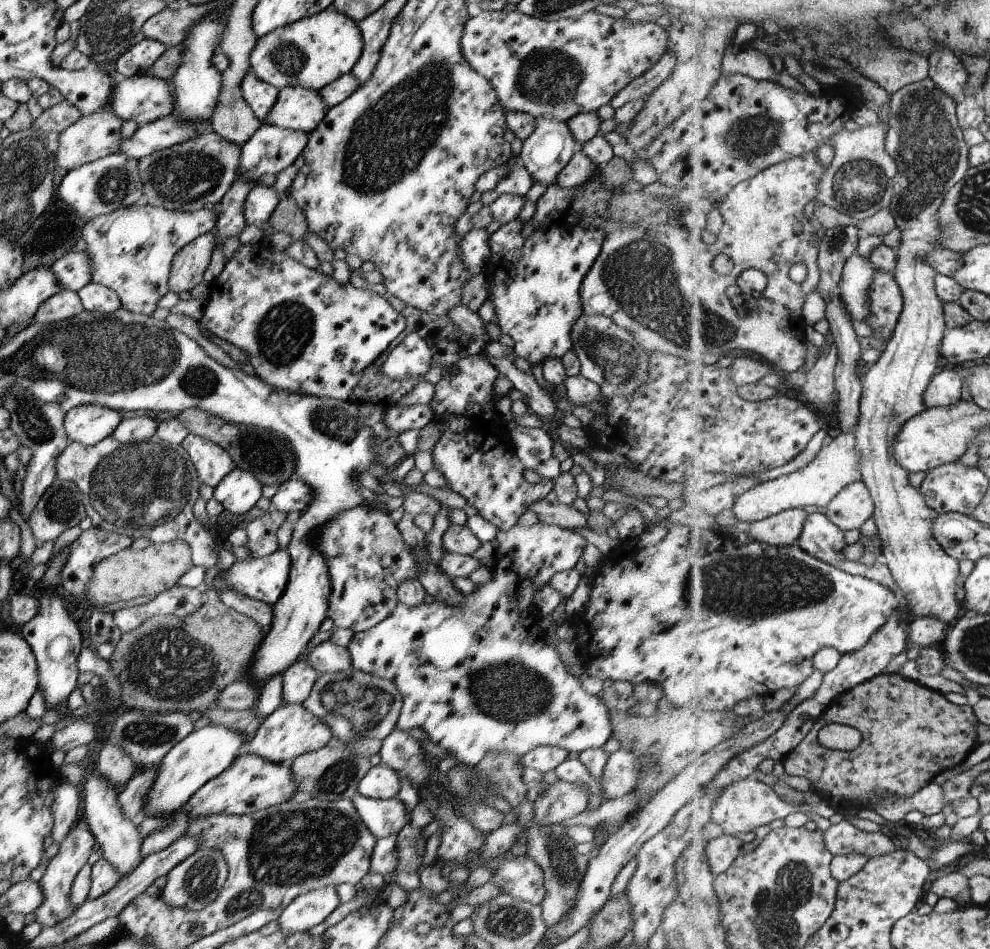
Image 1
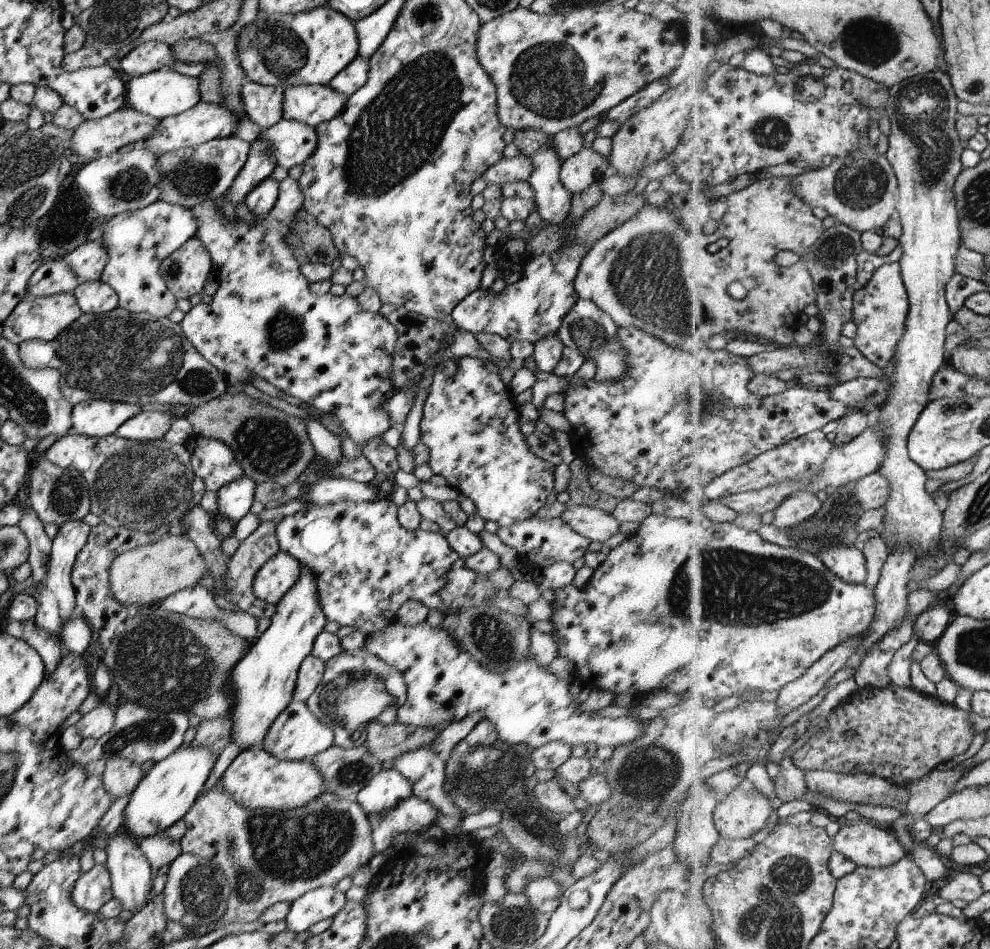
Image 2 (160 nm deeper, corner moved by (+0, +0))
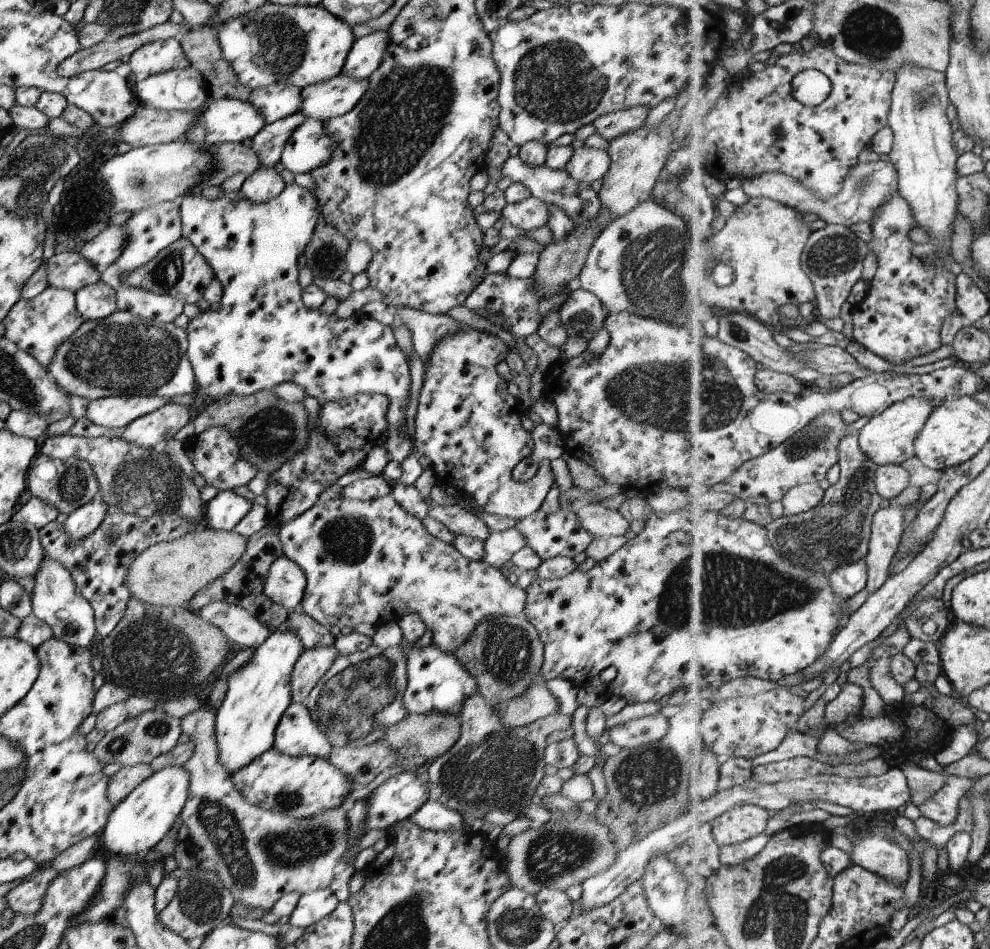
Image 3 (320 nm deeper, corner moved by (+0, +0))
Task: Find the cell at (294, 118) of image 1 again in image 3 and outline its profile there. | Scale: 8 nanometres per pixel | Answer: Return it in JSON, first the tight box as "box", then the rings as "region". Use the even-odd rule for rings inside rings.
{"box":[300,73,367,122],"region":[[[339,73],[300,89],[300,110],[306,118],[321,122],[349,112],[367,90],[367,79]]]}

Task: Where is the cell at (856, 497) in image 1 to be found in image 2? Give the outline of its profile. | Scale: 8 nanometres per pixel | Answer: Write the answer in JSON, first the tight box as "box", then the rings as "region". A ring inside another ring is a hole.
{"box":[855,471,891,510],"region":[[[879,471],[858,481],[855,486],[855,498],[865,510],[886,506],[889,494],[891,494],[889,480],[881,476]]]}

